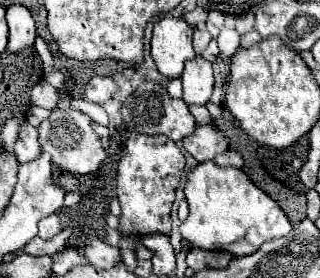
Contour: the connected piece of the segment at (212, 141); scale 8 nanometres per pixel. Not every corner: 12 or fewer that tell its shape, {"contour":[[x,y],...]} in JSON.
{"contour":[[197,126],[181,140],[197,160],[227,150],[227,138],[213,126]]}

